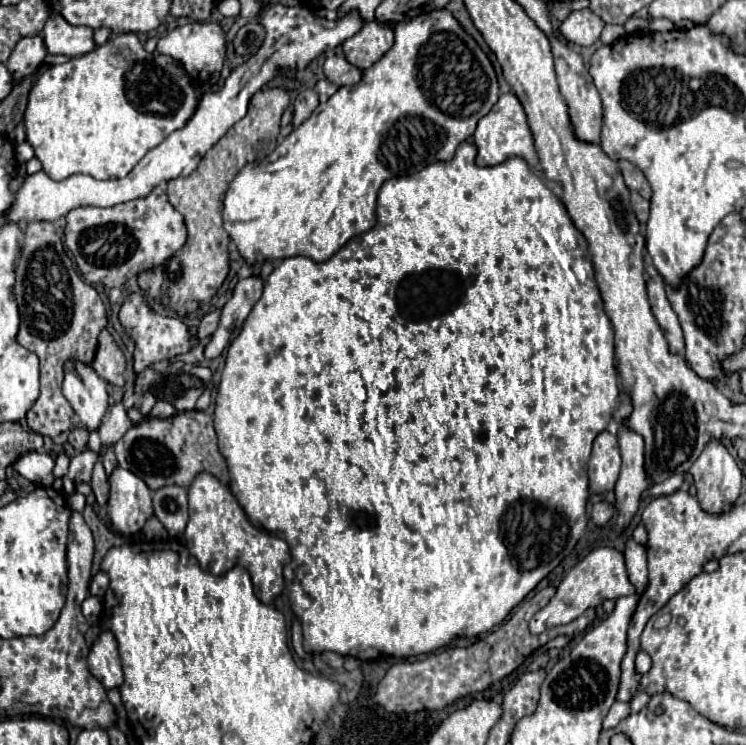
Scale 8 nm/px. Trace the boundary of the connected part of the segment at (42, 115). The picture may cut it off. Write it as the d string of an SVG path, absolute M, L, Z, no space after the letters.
M122 33L82 57L48 67L30 91L24 125L28 143L52 179L62 181L74 173L86 173L94 179L116 179L126 177L150 149L160 145L172 131L184 127L196 103L196 85L192 77L180 69L178 61L160 53L148 53L136 33Z

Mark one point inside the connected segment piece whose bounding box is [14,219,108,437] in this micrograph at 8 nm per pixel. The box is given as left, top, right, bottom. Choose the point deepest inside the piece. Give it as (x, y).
(62, 317)

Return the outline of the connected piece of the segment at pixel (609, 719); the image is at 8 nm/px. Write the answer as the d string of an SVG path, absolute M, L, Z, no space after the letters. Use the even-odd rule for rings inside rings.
M616 701L616 703L610 707L610 711L608 711L606 719L604 719L604 729L616 727L616 725L618 725L622 719L626 719L628 715L630 715L630 703Z

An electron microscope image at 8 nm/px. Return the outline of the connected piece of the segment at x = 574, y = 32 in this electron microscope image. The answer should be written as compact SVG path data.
M580 9L580 11L572 11L558 27L558 33L566 39L572 41L576 45L592 45L594 41L598 41L600 33L604 29L604 21L594 15L590 9Z

